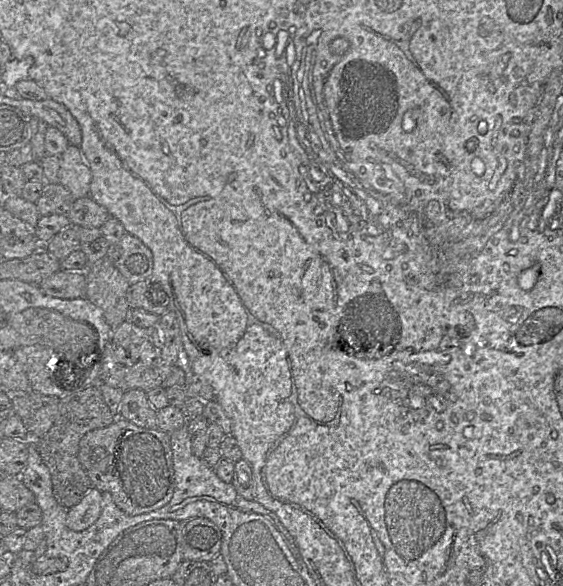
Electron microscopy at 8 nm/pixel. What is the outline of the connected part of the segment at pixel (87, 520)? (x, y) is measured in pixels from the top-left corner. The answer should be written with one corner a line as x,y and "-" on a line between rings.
91,488
81,501
68,510
66,525
73,531
83,531
94,524
102,511
102,492

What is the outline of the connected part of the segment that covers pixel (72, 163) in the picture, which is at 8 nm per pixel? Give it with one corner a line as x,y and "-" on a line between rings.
69,144
59,157
59,183
65,186
76,199
89,196
91,170
80,147

